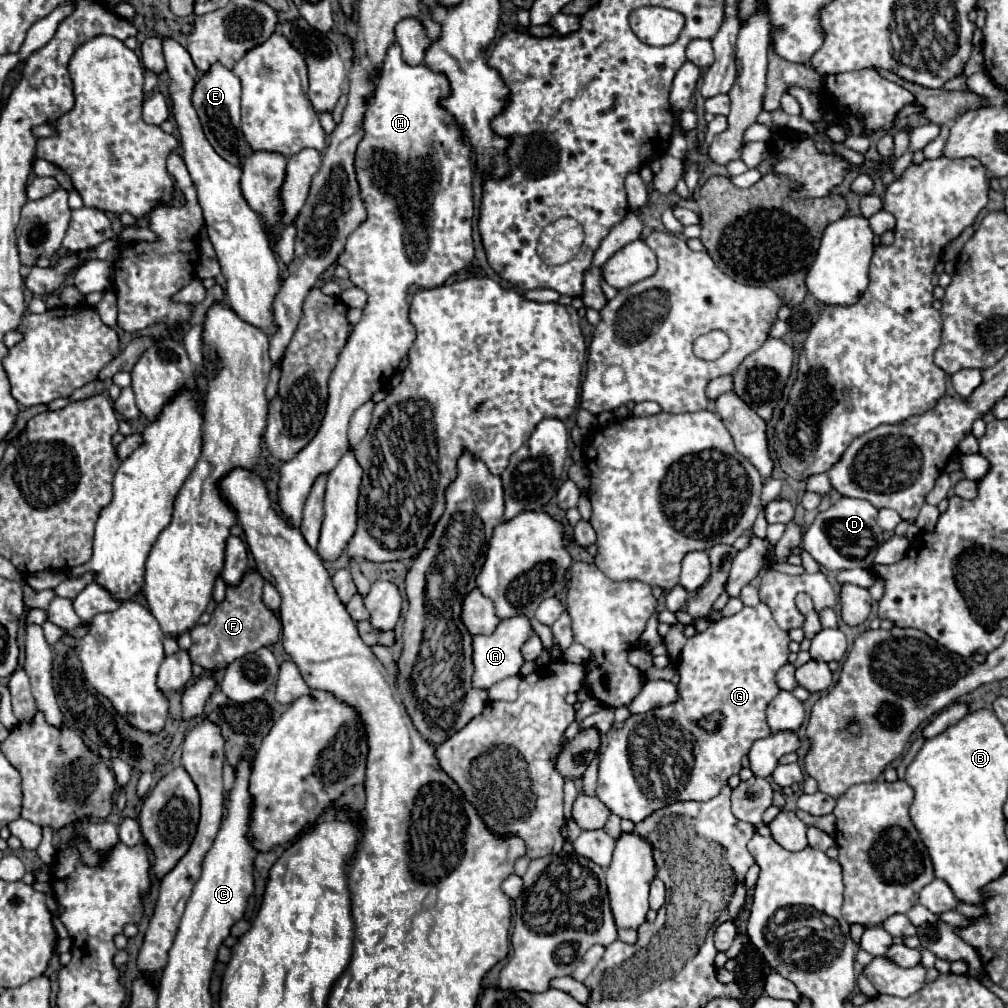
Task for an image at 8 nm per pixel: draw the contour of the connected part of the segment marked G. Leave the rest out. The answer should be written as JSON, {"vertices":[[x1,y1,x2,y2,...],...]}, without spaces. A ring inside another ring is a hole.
{"vertices":[[763,602,753,608,743,608,735,616,711,622,705,632,687,638,677,664,681,674,679,700,663,708,653,708,645,714,631,714,621,728,611,726,599,760,597,798,613,814,637,824,655,810,665,808,677,800,711,800,717,796,727,780,733,774,739,774,741,762,749,754,751,744,771,734,765,708,779,692,775,674,789,658,787,644,789,634,775,624,769,606],[697,712,705,712,705,716,721,712,723,720,717,732,703,730,697,724]]}

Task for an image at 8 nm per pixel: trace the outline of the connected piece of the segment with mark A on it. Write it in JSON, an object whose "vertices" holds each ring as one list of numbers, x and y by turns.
{"vertices":[[513,616,509,620,501,620,501,624,495,628,493,634,489,636,475,636,473,638,473,664,475,664,475,674,473,674,473,686,475,688,491,688,495,682,519,674,519,668,523,666,523,656,521,656,521,646,535,634,531,620,527,616]]}

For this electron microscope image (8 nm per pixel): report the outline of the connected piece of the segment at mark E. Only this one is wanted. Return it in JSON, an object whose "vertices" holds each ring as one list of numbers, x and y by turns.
{"vertices":[[211,64,209,72,201,74,193,88,193,108,201,120,207,140,215,148,215,152,225,158,229,164,241,166,245,156,249,156,251,148,241,132,241,112,239,112,239,94,241,94,241,80,223,64]]}

